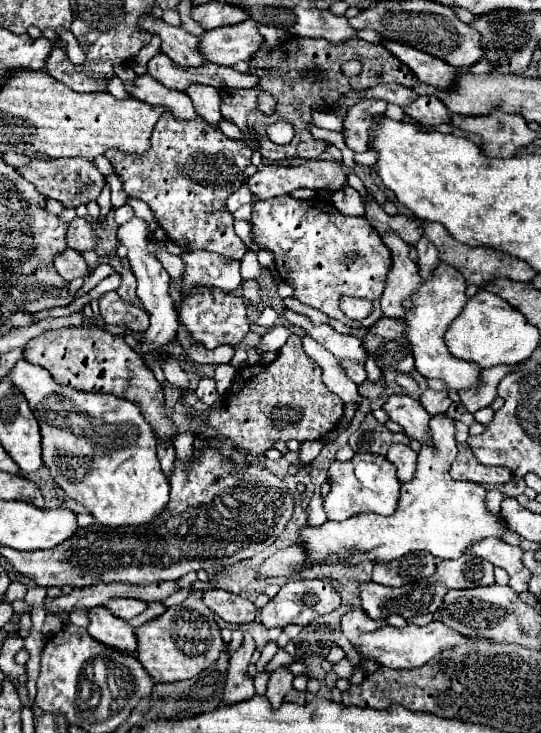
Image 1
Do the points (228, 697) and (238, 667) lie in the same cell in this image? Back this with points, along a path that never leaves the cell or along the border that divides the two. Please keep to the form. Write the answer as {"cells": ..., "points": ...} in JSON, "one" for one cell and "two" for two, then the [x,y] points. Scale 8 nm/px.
{"cells":"one","points":[[229,694]]}

